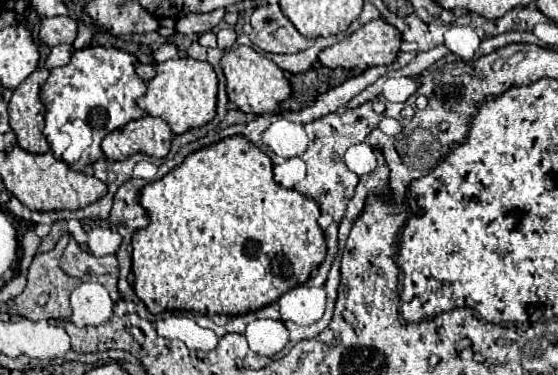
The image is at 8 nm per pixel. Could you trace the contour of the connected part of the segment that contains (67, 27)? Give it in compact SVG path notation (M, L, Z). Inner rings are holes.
M71 17L43 19L41 29L39 29L39 37L49 47L61 45L61 43L73 43L77 37L77 21Z

